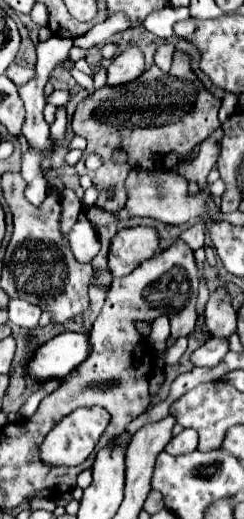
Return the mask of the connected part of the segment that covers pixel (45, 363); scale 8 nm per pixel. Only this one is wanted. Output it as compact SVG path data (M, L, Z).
M65 331L47 343L39 345L27 363L27 375L41 385L47 379L61 379L69 375L85 357L89 357L89 335Z

